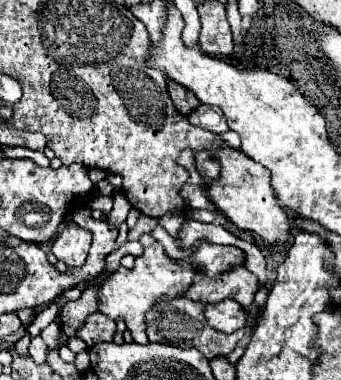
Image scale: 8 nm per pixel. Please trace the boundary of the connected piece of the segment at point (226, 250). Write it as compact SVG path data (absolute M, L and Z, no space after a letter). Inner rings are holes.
M155 240L151 246L145 248L141 256L135 258L135 266L131 270L119 266L103 282L101 292L99 292L99 312L103 312L105 316L113 320L123 320L133 340L139 344L147 344L147 312L151 310L151 306L155 306L159 300L183 298L187 288L193 284L195 276L207 276L207 278L221 276L235 266L243 266L245 256L247 254L241 248L203 242L191 256L175 260Z

